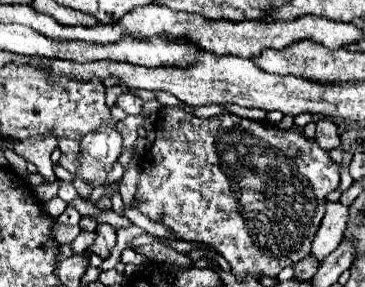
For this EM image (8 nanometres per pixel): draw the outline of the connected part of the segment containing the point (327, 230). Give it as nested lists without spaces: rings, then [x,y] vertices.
[[[328,202],[326,204],[326,216],[316,232],[316,238],[312,242],[312,256],[318,260],[324,260],[330,252],[336,250],[340,240],[344,238],[344,228],[348,222],[348,206],[340,202]]]

